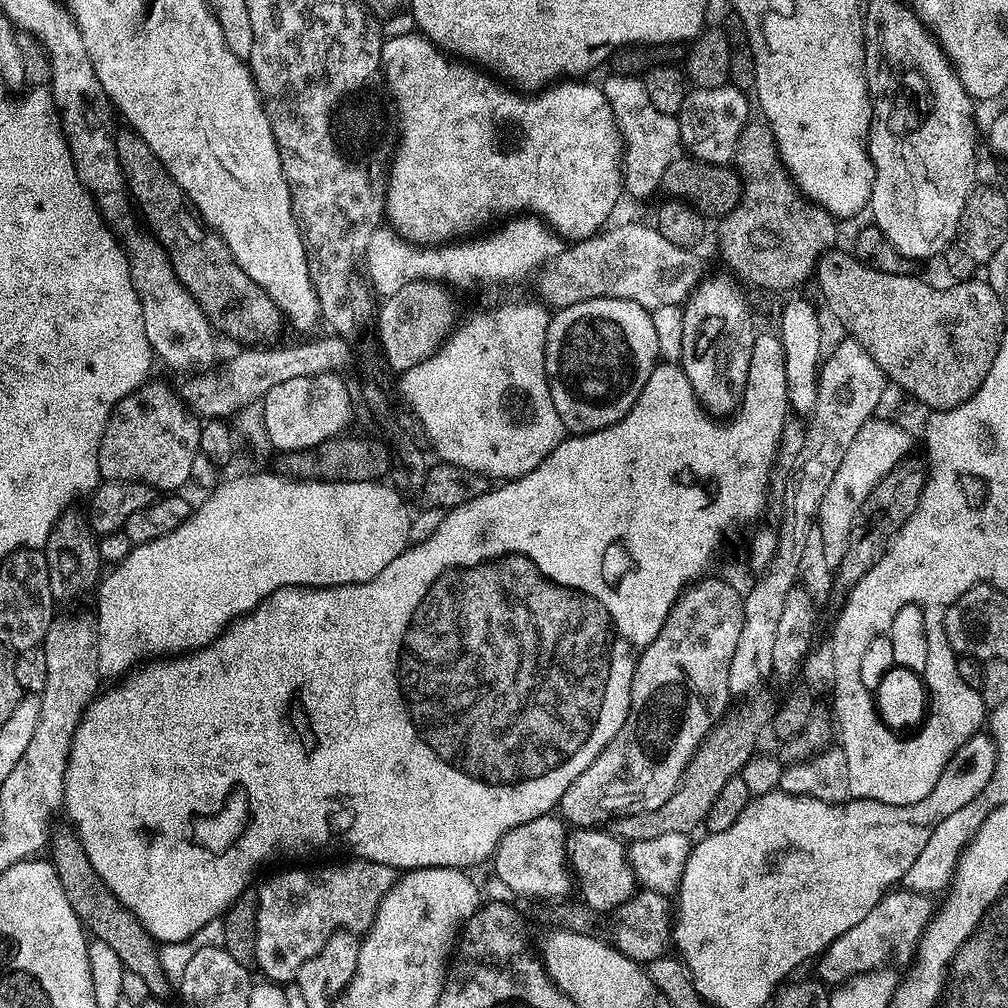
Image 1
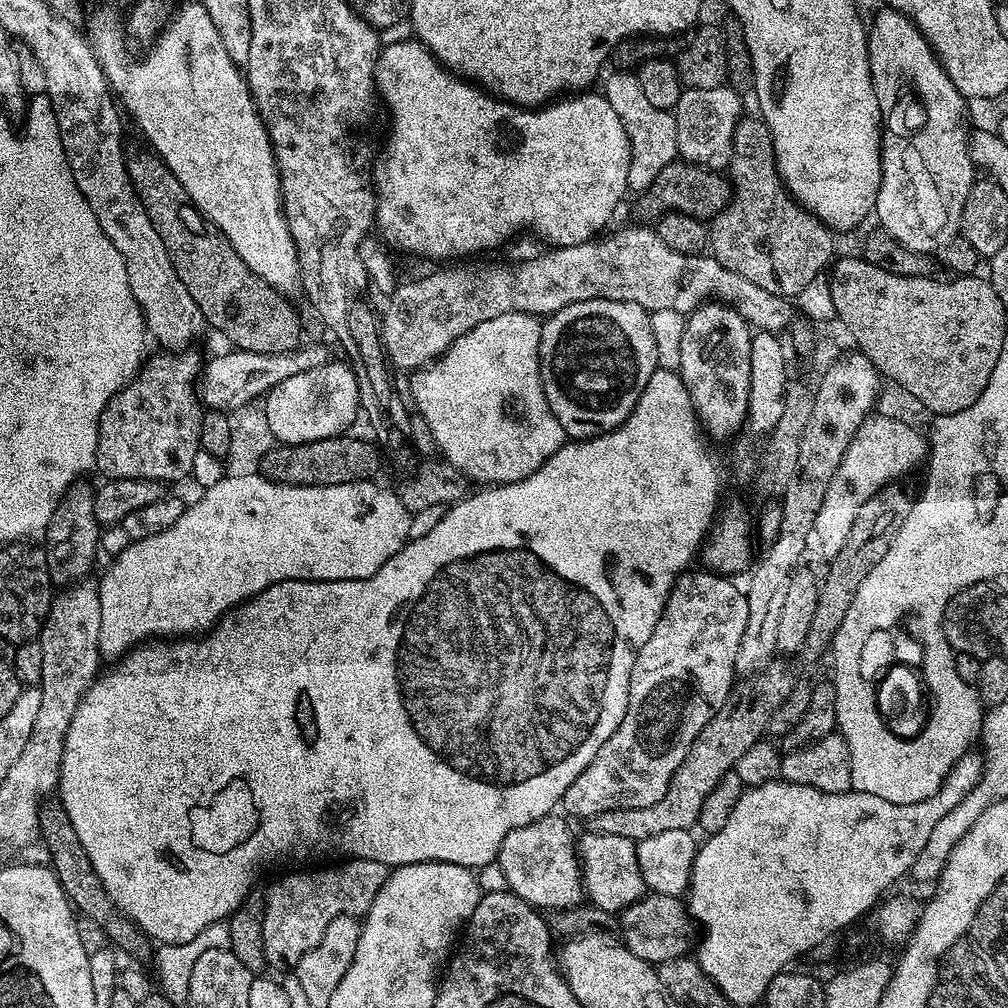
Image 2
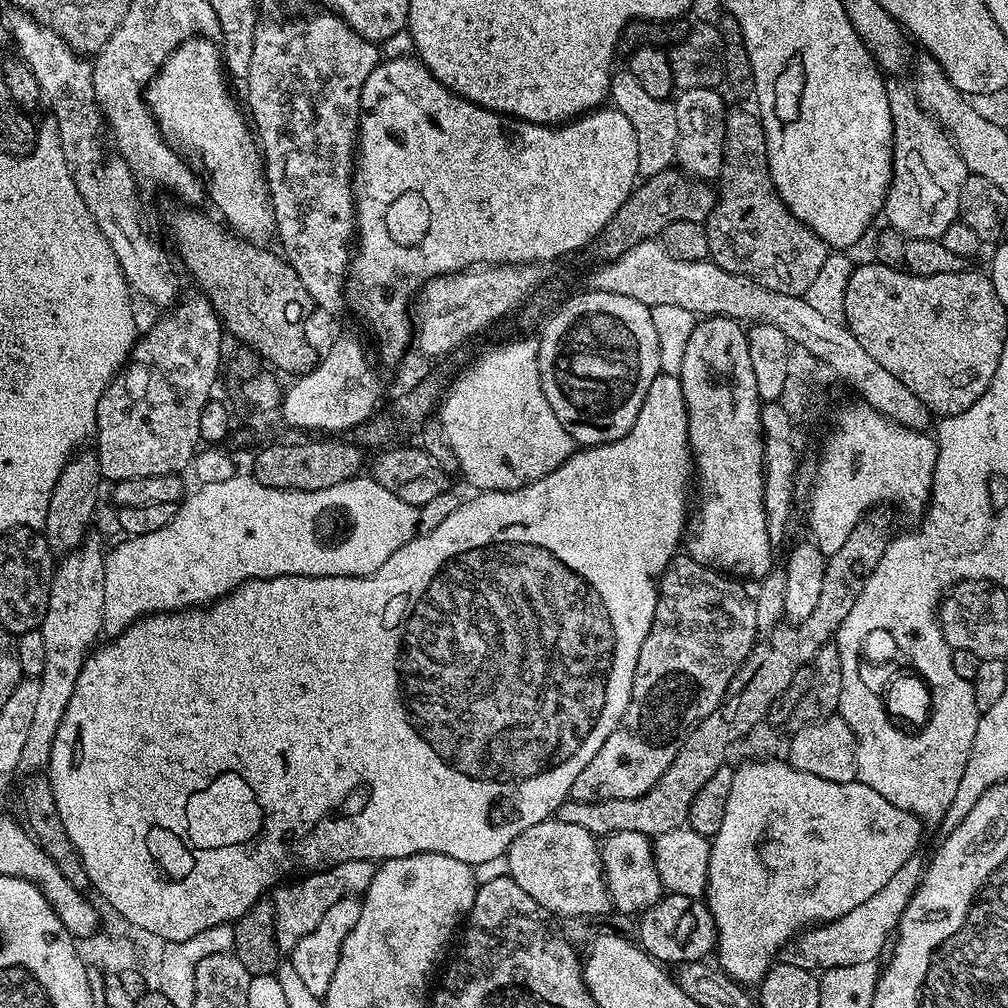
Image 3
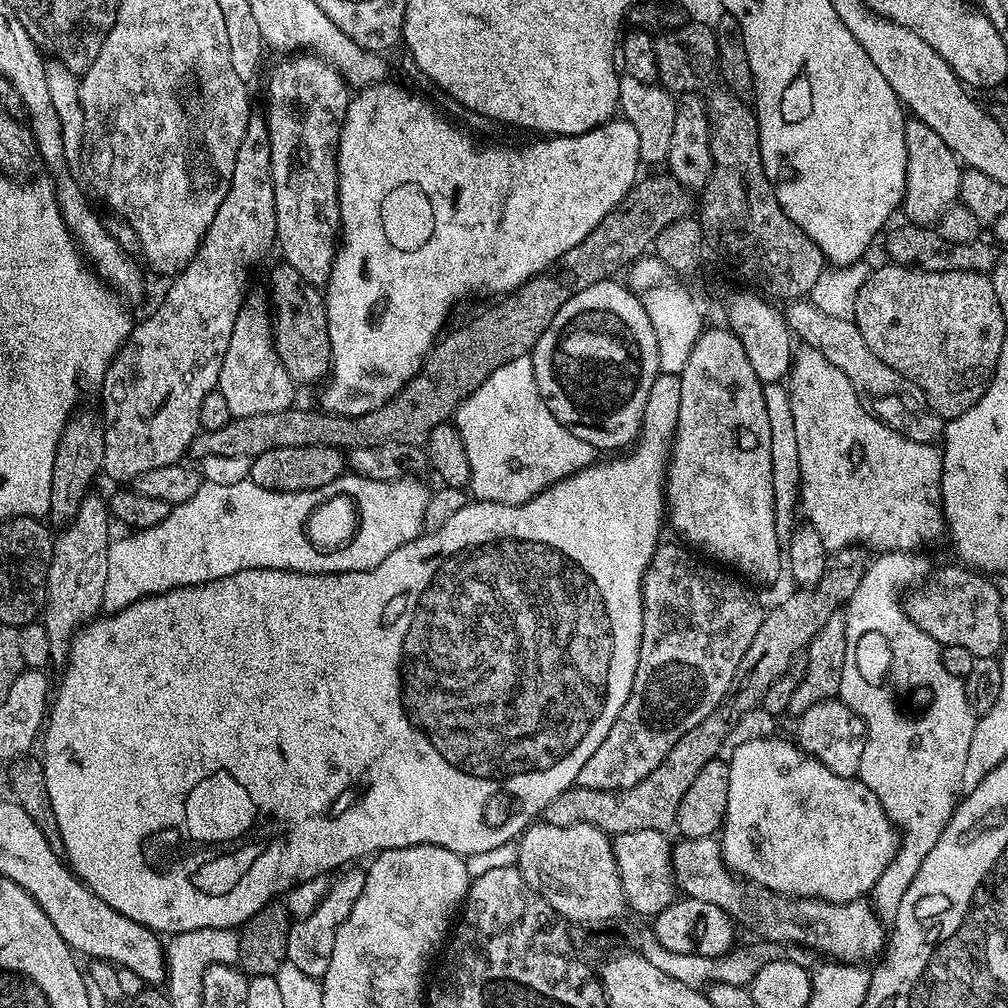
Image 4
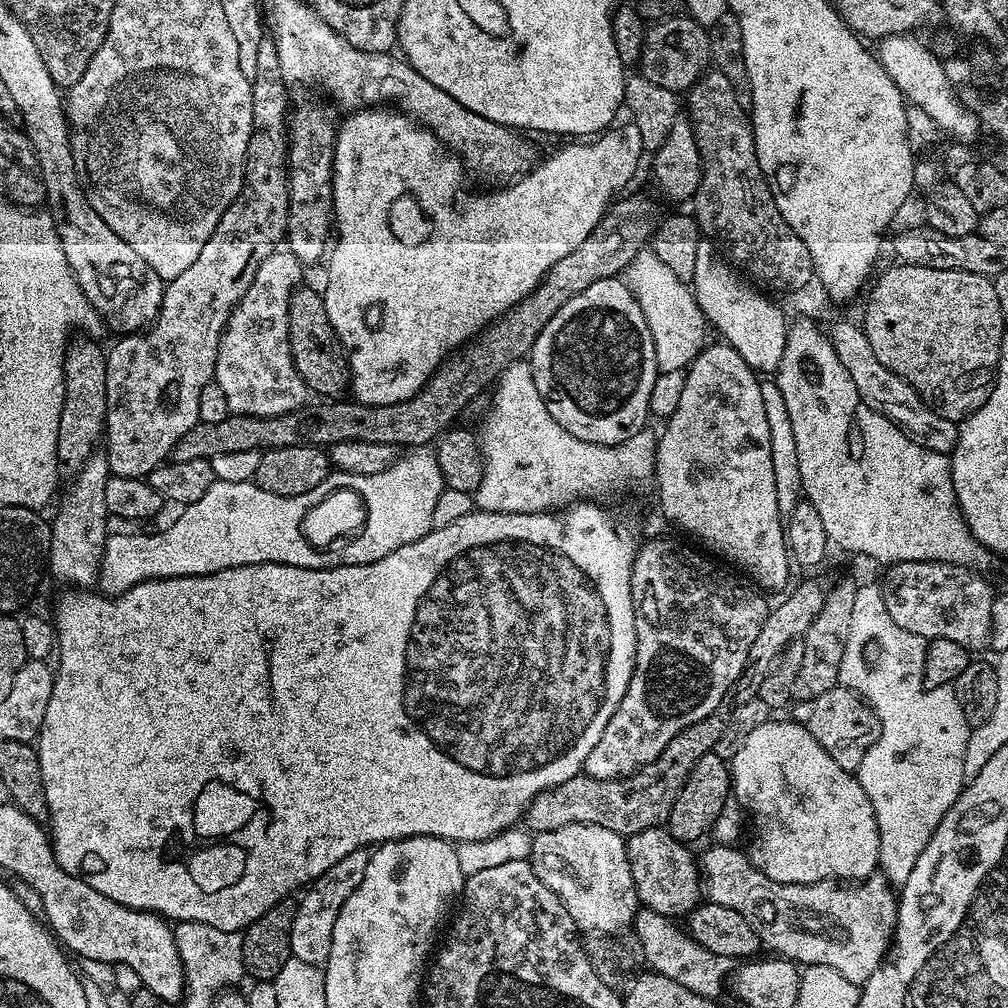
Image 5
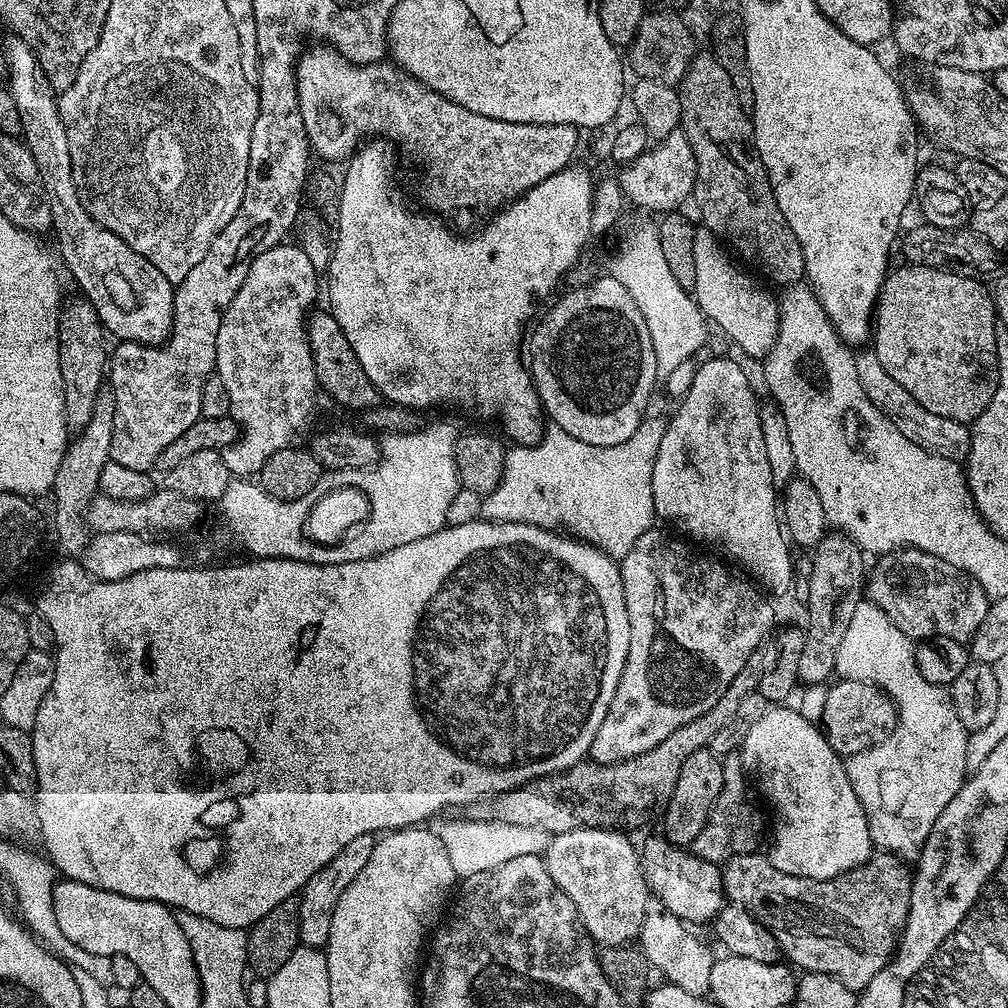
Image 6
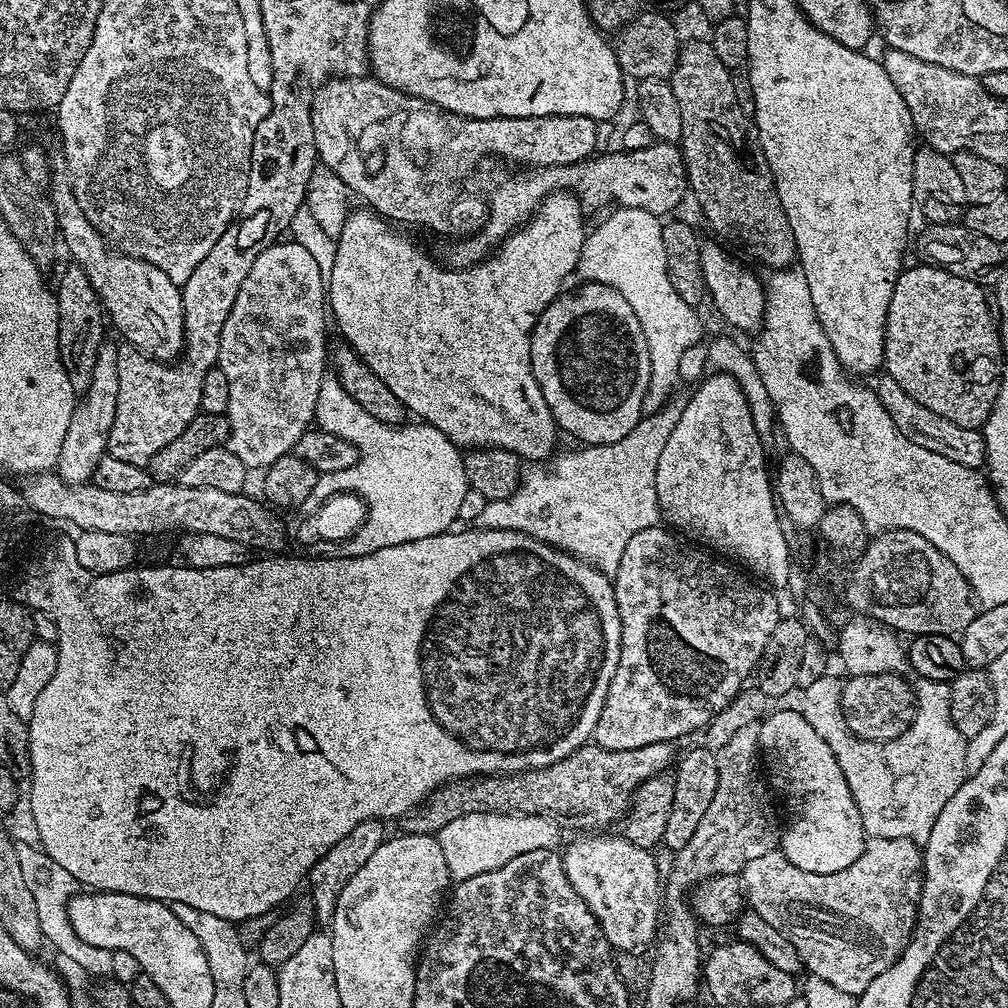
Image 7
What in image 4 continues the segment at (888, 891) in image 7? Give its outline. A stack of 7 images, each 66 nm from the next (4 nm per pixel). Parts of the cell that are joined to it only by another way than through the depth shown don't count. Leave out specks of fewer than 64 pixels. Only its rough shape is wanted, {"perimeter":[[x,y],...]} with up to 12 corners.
{"perimeter":[[719,839],[672,844],[679,891],[757,937],[846,964],[879,957],[867,899],[830,904],[734,878]]}

